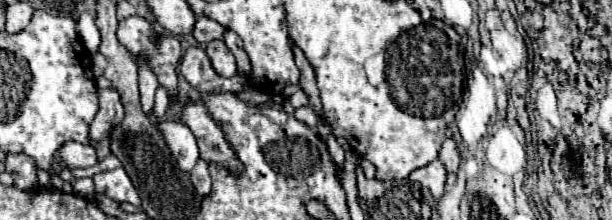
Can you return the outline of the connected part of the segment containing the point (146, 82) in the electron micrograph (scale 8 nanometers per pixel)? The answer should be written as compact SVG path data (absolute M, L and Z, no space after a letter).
M137 60L137 66L139 66L139 88L141 88L143 112L145 114L151 114L153 100L155 100L155 90L159 86L159 82L157 82L157 76L141 60Z

